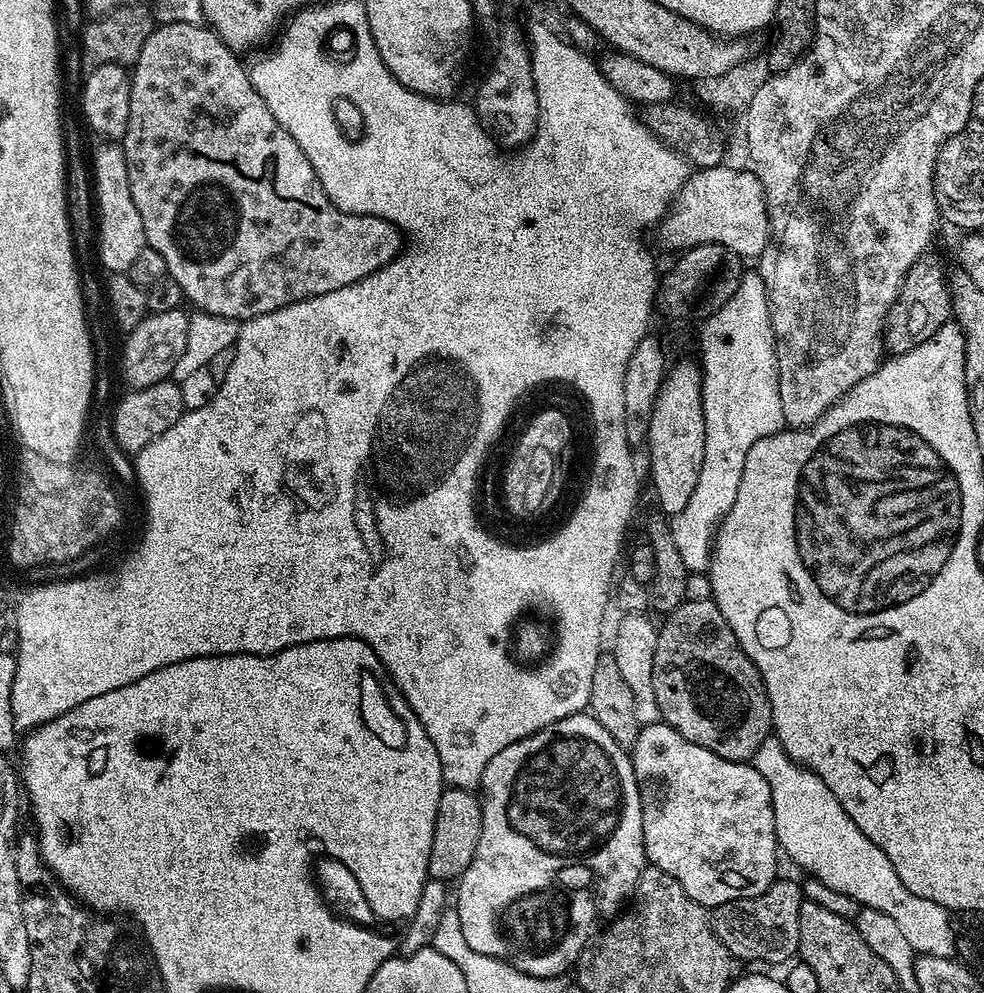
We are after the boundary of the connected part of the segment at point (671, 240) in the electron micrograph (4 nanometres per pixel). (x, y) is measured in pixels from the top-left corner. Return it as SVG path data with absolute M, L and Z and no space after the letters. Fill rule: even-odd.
M727 163L693 171L658 224L660 236L675 250L696 244L721 244L742 258L758 258L770 239L768 199L756 173L744 168L728 168Z

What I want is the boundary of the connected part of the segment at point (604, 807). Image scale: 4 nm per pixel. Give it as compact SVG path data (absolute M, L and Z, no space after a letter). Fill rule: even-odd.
M585 710L578 714L570 714L568 718L562 718L550 726L546 726L542 730L538 730L534 734L530 734L526 738L514 742L510 746L506 746L506 750L498 750L498 754L494 754L494 758L490 758L490 762L486 762L486 770L482 770L482 778L478 785L478 799L480 809L484 815L482 818L482 834L478 838L478 850L474 850L474 862L470 862L470 866L466 866L466 870L461 874L454 888L454 907L458 918L462 922L462 934L465 935L466 942L469 943L470 948L478 950L478 954L486 954L499 960L505 960L505 962L514 965L514 967L526 974L530 974L531 976L564 976L567 973L567 968L569 967L569 971L583 957L584 950L588 947L593 937L625 907L626 901L635 892L636 883L640 881L640 875L644 873L646 867L643 822L644 802L640 797L640 781L636 779L636 771L632 765L632 757L629 749L625 745L618 743L614 738L614 734L610 734L610 730L606 730L606 726L602 726L602 722L596 716L593 716L591 711Z

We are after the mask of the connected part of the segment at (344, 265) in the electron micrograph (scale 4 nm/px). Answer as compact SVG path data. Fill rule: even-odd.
M190 22L157 23L150 38L146 38L146 46L142 46L142 54L138 54L135 64L130 68L130 122L126 126L122 147L126 170L130 174L130 194L134 194L134 206L138 206L138 214L142 214L147 247L162 254L168 267L167 275L173 276L178 286L182 286L185 301L189 305L196 304L192 306L199 311L243 322L262 314L270 314L274 310L282 310L294 302L329 295L334 290L342 290L342 286L350 286L374 274L400 255L402 232L388 220L377 216L355 216L334 206L323 189L314 166L310 164L310 159L291 134L274 118L270 107L252 85L249 69L240 60L241 57L211 27Z

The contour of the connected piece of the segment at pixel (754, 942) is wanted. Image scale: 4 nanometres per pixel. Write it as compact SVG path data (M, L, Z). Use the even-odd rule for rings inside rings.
M778 878L755 898L730 902L715 909L716 936L723 944L733 949L741 948L746 954L745 957L753 960L775 962L775 960L789 959L788 961L791 961L800 950L800 908L805 899L799 883Z

